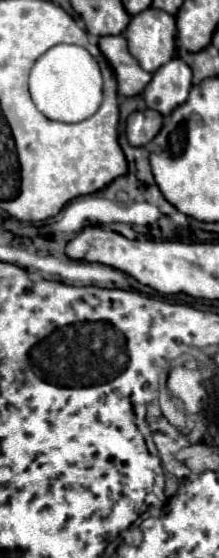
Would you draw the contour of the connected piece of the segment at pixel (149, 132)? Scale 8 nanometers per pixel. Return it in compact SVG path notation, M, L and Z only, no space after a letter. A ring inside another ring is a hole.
M156 110L132 112L126 120L126 136L132 146L146 146L162 128L162 116Z

